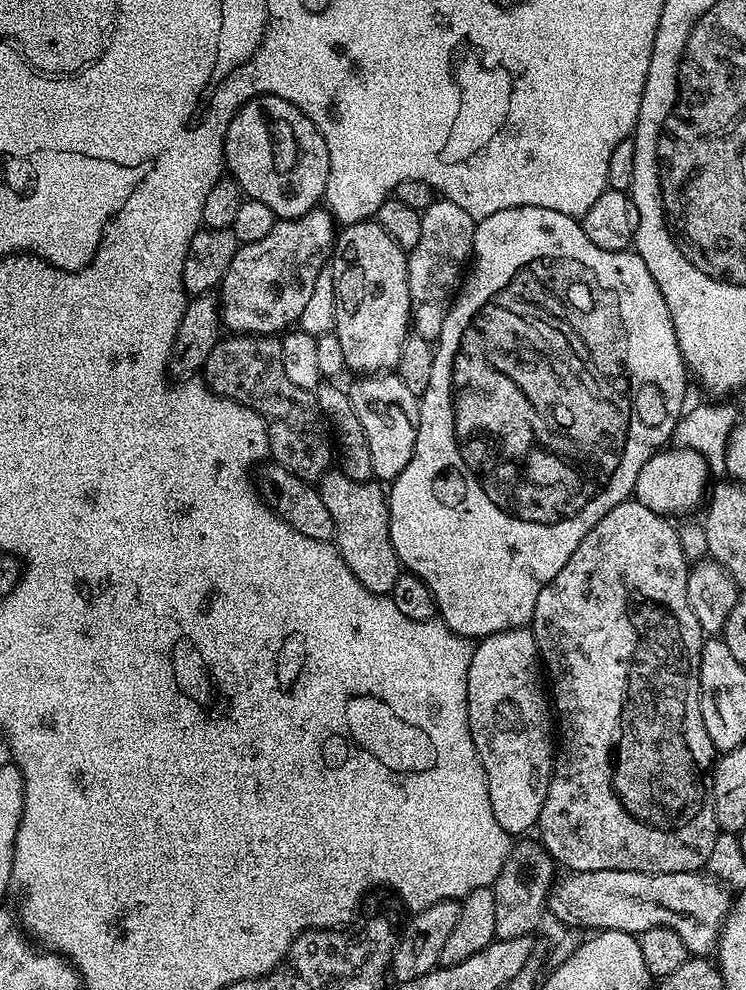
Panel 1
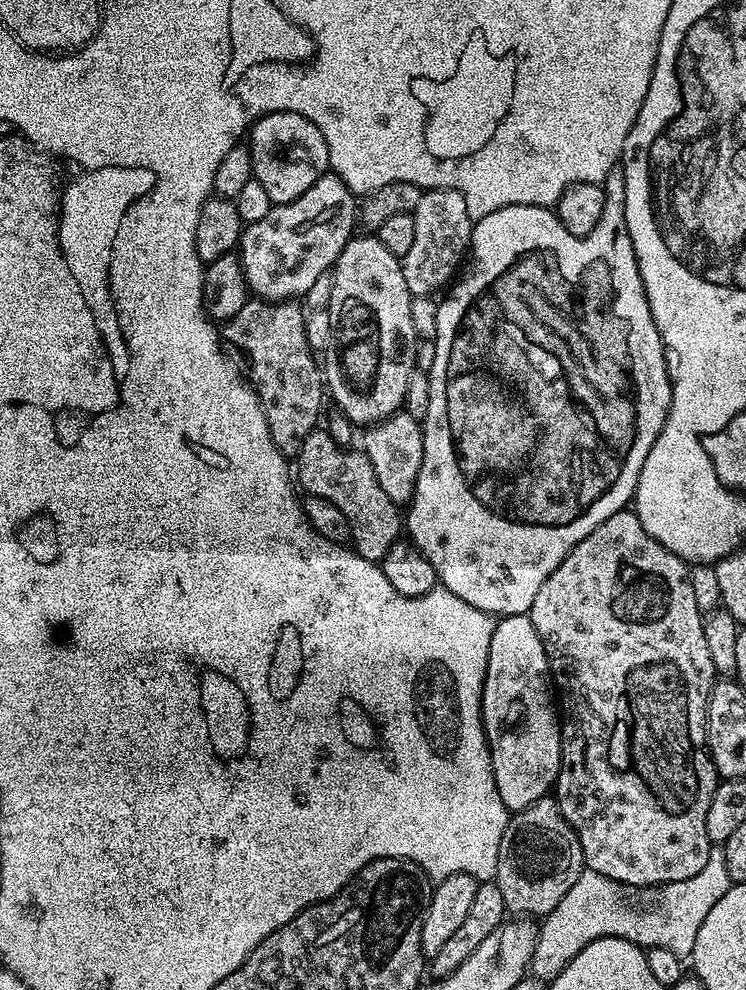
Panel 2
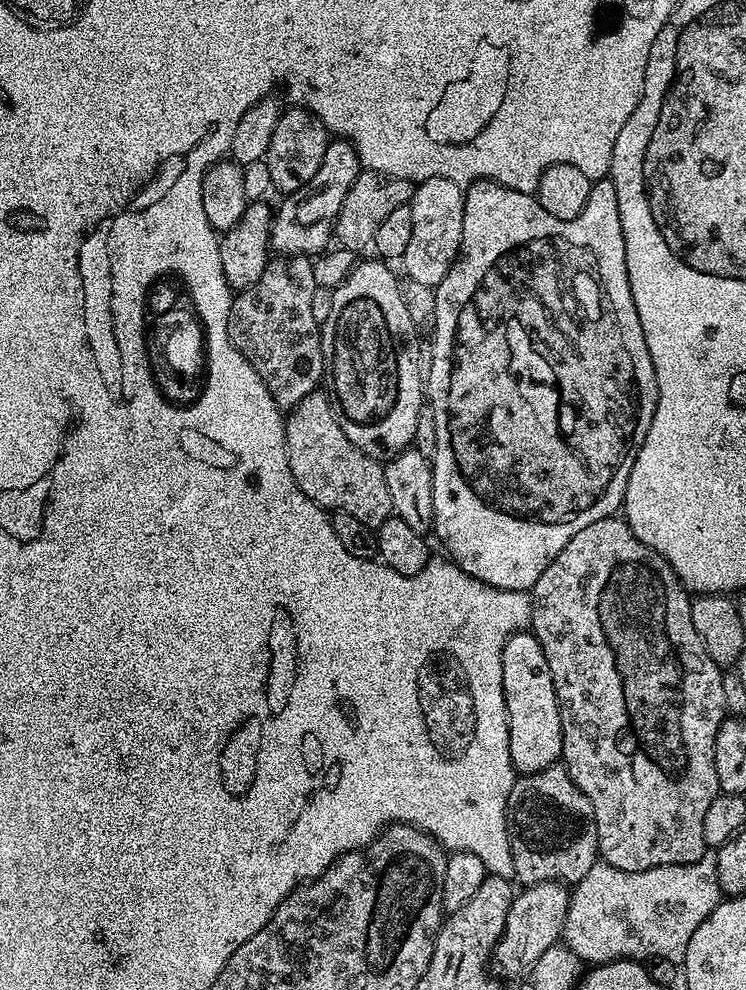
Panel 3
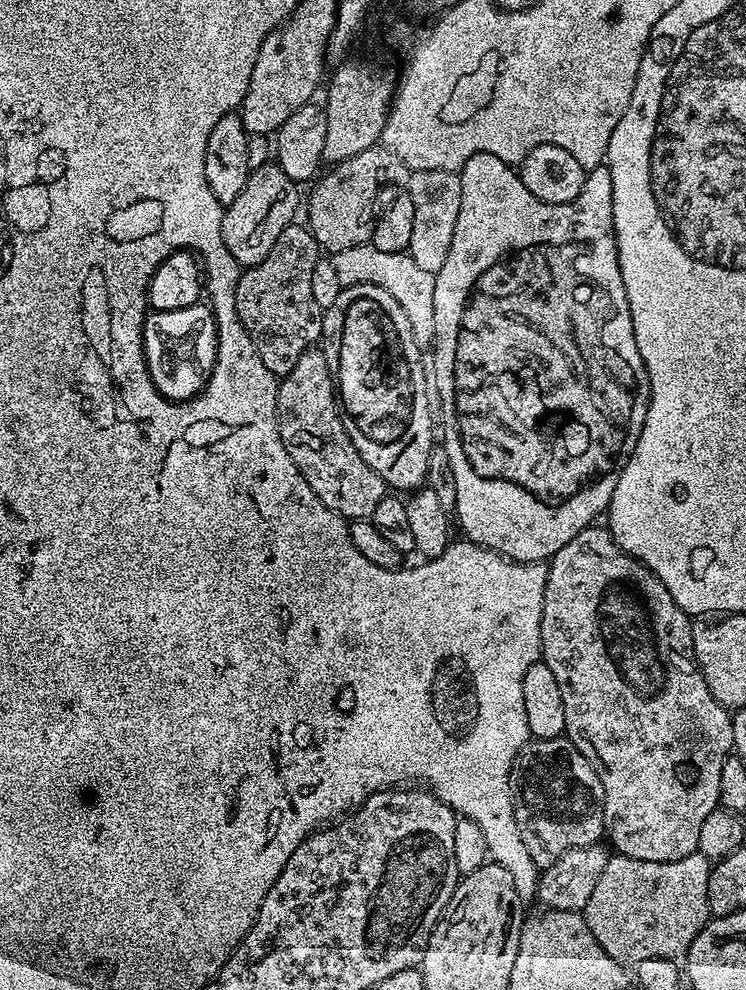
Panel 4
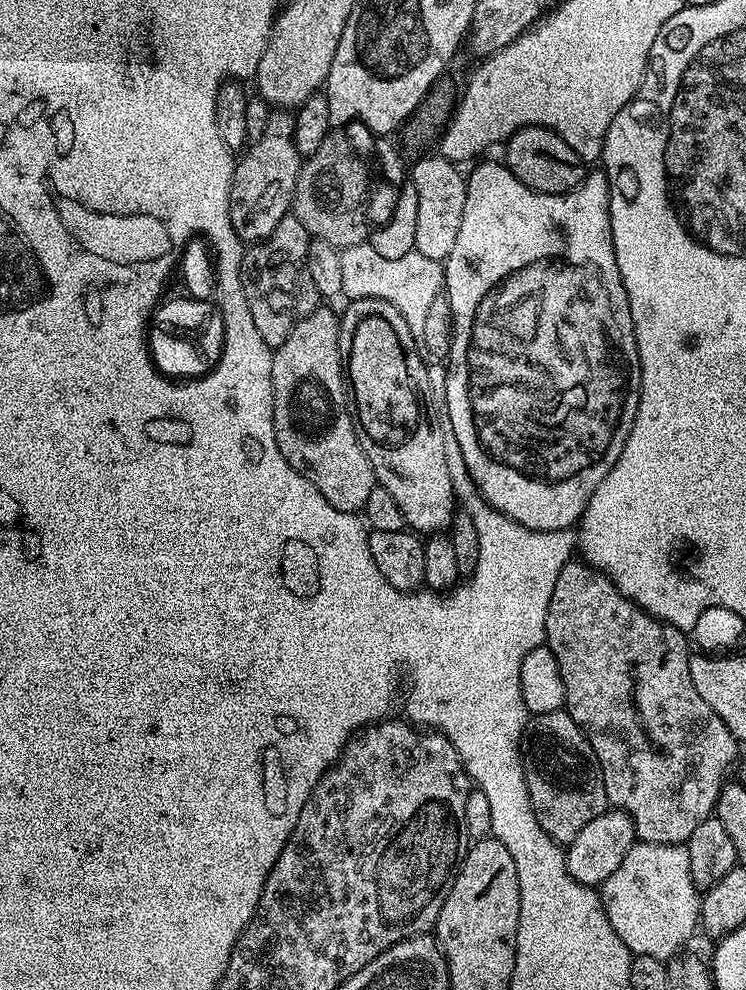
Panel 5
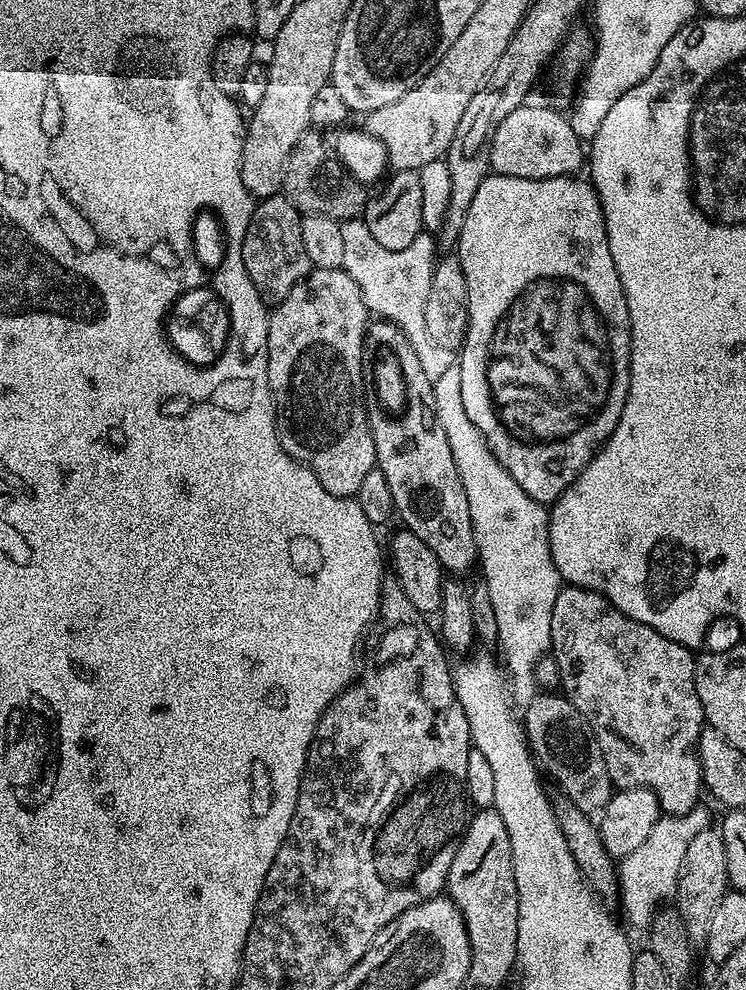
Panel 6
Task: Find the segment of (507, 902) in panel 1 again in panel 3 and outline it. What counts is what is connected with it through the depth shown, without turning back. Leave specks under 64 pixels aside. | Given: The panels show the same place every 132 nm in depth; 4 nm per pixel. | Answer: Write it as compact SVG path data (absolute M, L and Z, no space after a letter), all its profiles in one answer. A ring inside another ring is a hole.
M555 763L541 772L530 772L517 778L508 799L508 841L514 862L514 877L517 881L521 880L521 885L558 880L575 886L582 878L586 878L586 874L598 863L594 806L590 806L590 798L578 790L567 768Z

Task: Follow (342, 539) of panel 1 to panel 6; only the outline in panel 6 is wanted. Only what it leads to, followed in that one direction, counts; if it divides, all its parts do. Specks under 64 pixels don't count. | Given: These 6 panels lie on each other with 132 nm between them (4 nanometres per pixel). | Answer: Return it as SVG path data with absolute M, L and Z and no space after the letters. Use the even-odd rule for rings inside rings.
M313 268L308 277L294 290L286 294L271 309L268 318L268 385L272 391L272 407L276 410L276 433L278 442L286 454L290 454L300 464L305 464L311 472L322 482L326 490L335 496L355 497L358 486L362 486L366 474L376 467L376 451L374 450L374 438L368 428L368 410L366 407L366 353L364 351L364 337L370 323L370 313L363 302L363 296L350 274L342 268Z

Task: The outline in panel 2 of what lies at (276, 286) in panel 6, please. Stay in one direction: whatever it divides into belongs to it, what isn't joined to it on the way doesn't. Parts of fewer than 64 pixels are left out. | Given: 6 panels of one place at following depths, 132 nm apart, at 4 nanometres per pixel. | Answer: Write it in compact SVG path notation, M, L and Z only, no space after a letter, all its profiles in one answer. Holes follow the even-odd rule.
M249 298L234 314L234 318L223 321L222 340L229 349L237 348L242 355L248 359L247 379L250 381L255 393L260 397L260 404L266 414L266 422L270 426L271 440L274 446L286 458L295 457L300 451L302 442L311 434L317 431L316 419L320 416L320 407L326 404L326 381L322 375L321 365L308 345L304 322L306 312L295 299L273 302L259 298Z

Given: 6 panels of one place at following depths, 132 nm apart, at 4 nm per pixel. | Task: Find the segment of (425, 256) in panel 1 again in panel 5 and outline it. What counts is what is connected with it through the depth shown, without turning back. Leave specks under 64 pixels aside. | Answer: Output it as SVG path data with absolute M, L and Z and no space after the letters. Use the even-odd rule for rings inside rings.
M424 156L416 165L411 165L410 182L418 190L418 223L414 229L415 249L427 258L441 262L448 259L462 227L462 210L466 206L466 176L459 172L453 161L445 156Z

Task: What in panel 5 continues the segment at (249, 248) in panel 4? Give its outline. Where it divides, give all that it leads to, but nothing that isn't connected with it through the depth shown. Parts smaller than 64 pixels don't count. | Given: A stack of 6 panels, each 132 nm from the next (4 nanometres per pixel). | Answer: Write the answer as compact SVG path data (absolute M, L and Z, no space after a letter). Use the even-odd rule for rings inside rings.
M272 110L262 138L247 145L244 157L235 161L230 186L230 222L245 242L264 240L292 210L294 186L298 182L302 157L294 142L295 115Z

